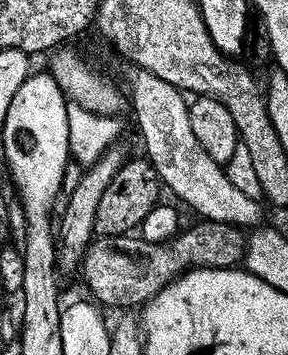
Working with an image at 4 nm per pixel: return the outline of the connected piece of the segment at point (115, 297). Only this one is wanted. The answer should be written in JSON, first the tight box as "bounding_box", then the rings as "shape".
{"bounding_box":[81,219,245,310],"shape":[[[204,219],[197,223],[162,242],[144,240],[139,234],[92,239],[83,253],[81,269],[90,292],[96,297],[93,298],[100,305],[129,310],[147,303],[171,280],[192,268],[234,268],[243,264],[245,236],[238,227]]]}

